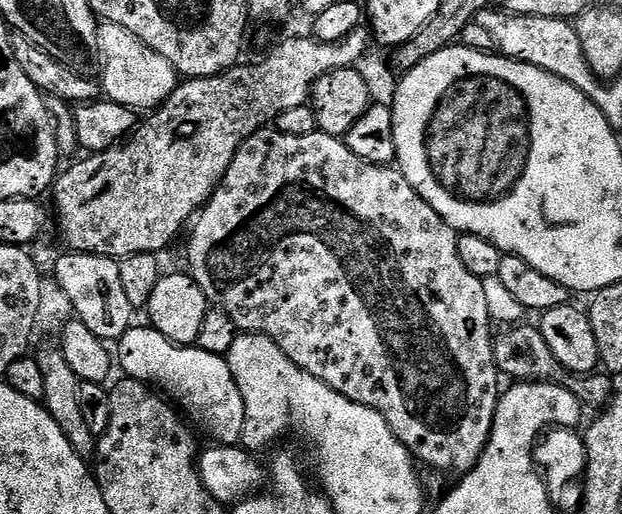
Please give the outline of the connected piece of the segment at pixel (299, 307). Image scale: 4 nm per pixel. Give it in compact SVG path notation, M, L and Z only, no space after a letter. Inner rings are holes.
M275 129L255 131L240 147L240 150L236 152L230 169L224 175L224 182L219 184L216 190L212 192L211 199L204 204L191 231L192 240L188 243L189 268L187 267L187 270L190 272L192 280L202 289L202 293L207 299L210 301L215 300L218 306L228 314L230 321L234 321L237 332L270 337L270 341L274 341L282 349L282 353L286 353L286 357L290 357L290 361L294 361L294 365L298 365L306 373L310 373L314 377L318 377L318 381L330 385L330 389L342 393L342 397L346 397L355 403L366 405L370 409L378 409L378 413L382 413L382 417L386 417L386 421L390 425L394 437L398 437L398 441L402 441L402 445L406 445L409 453L419 460L423 466L425 463L428 467L437 467L442 474L456 475L455 477L467 475L476 466L476 462L478 462L481 453L484 451L484 446L488 444L488 439L492 436L494 413L502 394L502 386L500 387L502 376L496 370L496 358L492 352L494 346L494 327L492 318L488 316L488 310L486 309L486 293L482 293L484 280L474 277L474 273L470 273L470 269L466 269L466 265L462 265L462 257L458 257L458 232L446 220L438 217L438 213L434 213L434 209L430 209L430 205L417 193L414 185L410 185L410 181L406 181L406 177L395 166L362 161L348 148L348 144L343 138L328 135L325 131L319 129L306 137L290 137L286 133Z

